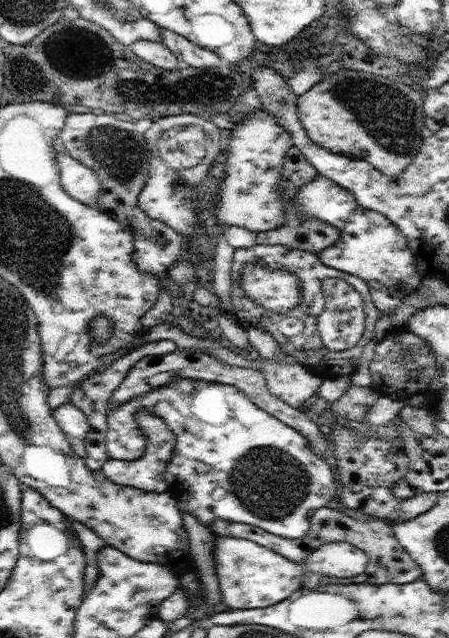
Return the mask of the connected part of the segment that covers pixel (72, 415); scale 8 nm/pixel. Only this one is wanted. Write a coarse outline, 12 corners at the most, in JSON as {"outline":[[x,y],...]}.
{"outline":[[70,401],[51,409],[71,445],[86,459],[90,423],[84,411]]}

